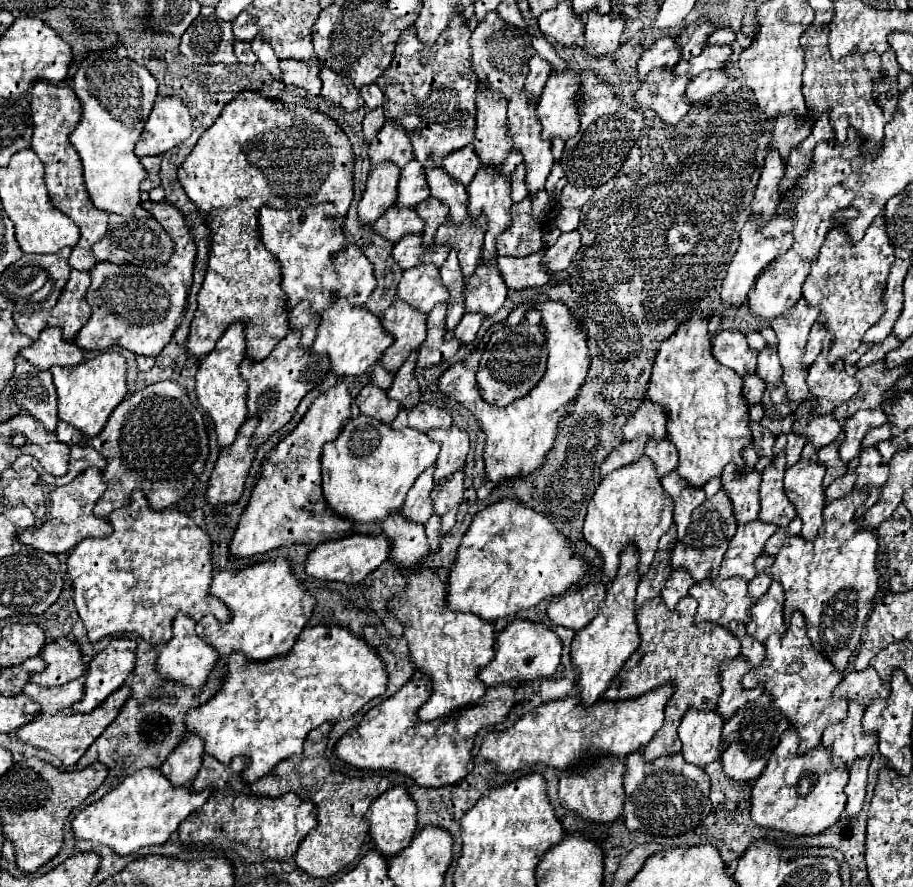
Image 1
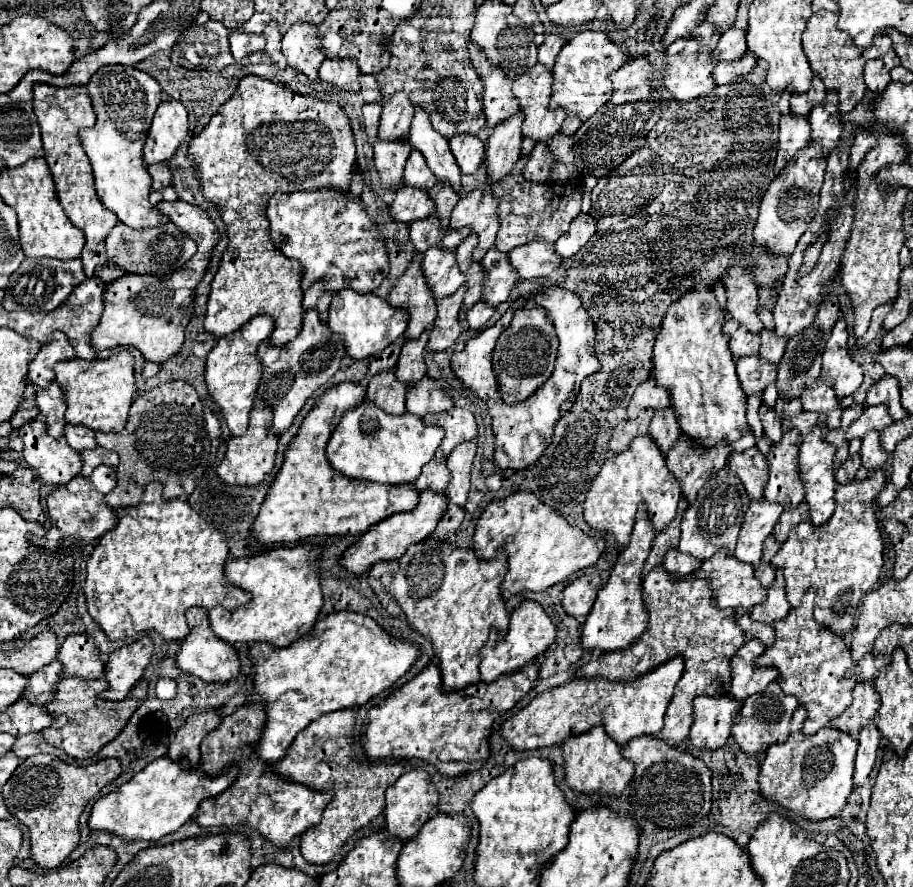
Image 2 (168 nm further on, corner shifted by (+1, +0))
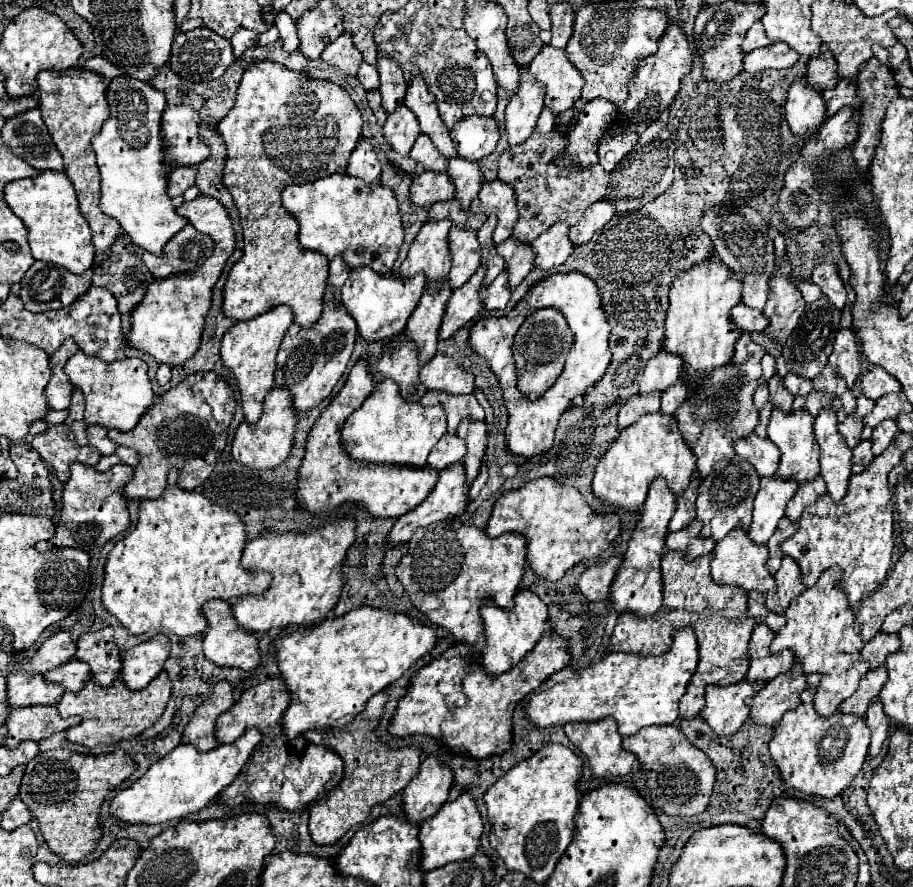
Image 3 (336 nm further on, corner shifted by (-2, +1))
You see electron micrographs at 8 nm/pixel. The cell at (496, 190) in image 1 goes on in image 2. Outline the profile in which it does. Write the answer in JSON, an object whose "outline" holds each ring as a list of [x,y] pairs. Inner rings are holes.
{"outline":[[[522,113],[514,115],[510,123],[502,123],[502,127],[494,127],[488,139],[486,159],[484,159],[490,185],[510,175],[512,167],[520,159],[520,143],[522,143],[520,125],[522,125]]]}

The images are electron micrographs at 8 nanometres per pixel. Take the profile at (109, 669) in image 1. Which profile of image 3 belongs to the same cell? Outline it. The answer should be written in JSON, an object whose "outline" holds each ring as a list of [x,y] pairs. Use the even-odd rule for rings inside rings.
{"outline":[[[159,634],[123,654],[121,678],[131,690],[143,690],[163,670],[165,660],[171,652],[171,640]]]}

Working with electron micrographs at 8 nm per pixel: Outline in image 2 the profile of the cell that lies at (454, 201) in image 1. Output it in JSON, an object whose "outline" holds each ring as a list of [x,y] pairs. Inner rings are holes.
{"outline":[[[420,107],[414,111],[414,119],[410,125],[410,145],[424,155],[430,171],[436,175],[438,181],[448,181],[456,193],[462,191],[462,173],[454,163],[454,155],[450,155],[448,141],[432,129],[426,111],[422,111]]]}

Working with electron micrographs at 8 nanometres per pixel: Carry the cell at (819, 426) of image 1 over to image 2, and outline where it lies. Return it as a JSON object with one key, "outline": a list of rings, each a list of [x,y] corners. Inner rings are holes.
{"outline":[[[810,385],[806,387],[806,393],[804,393],[804,409],[806,411],[820,411],[824,413],[828,419],[826,419],[826,427],[828,429],[836,429],[840,425],[840,415],[842,415],[842,409],[840,409],[840,403],[834,395],[834,389],[828,385]]]}

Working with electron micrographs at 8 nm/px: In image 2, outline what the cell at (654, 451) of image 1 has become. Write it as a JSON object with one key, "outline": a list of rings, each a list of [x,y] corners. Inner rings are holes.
{"outline":[[[668,407],[666,411],[656,411],[654,413],[648,435],[654,439],[654,443],[662,451],[662,455],[666,455],[676,445],[676,441],[680,437],[680,431],[678,431],[678,423],[674,419],[674,409],[672,407]]]}

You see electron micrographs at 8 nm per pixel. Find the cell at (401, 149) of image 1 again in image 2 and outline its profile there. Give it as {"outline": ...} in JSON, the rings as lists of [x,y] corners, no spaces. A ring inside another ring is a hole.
{"outline":[[[396,95],[394,99],[382,99],[382,117],[378,137],[384,141],[398,141],[410,137],[410,123],[414,119],[414,107],[408,103],[406,95]]]}

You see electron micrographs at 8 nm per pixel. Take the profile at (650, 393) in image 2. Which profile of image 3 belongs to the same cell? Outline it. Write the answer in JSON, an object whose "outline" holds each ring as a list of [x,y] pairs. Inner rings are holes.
{"outline":[[[657,352],[653,358],[649,358],[643,378],[641,378],[641,394],[649,394],[649,390],[667,390],[677,382],[679,372],[681,372],[681,356],[679,354],[669,354],[669,352]]]}

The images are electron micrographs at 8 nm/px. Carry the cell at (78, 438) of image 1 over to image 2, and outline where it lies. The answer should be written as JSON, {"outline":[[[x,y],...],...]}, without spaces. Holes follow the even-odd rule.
{"outline":[[[66,425],[64,427],[64,437],[66,441],[70,443],[72,449],[76,451],[84,451],[84,449],[96,449],[96,443],[94,443],[94,431],[88,429],[88,427],[82,427],[82,425]]]}

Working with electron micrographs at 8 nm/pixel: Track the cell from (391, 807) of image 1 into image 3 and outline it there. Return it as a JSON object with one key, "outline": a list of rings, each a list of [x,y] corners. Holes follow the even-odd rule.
{"outline":[[[427,756],[421,762],[419,774],[403,792],[403,810],[411,822],[423,822],[437,814],[447,802],[453,786],[453,770],[439,756]]]}

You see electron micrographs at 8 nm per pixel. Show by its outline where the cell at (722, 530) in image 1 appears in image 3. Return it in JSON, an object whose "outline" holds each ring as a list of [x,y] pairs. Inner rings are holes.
{"outline":[[[733,456],[729,460],[721,460],[713,466],[711,474],[701,480],[699,496],[697,496],[697,520],[703,522],[701,538],[723,540],[735,526],[749,526],[753,500],[759,490],[759,474],[757,470],[743,458]]]}

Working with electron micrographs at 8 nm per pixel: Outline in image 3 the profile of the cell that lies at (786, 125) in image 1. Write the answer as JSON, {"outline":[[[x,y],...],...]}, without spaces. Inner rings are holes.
{"outline":[[[821,44],[821,52],[809,60],[807,80],[817,90],[827,90],[827,88],[837,86],[837,82],[839,82],[837,62],[825,44]]]}

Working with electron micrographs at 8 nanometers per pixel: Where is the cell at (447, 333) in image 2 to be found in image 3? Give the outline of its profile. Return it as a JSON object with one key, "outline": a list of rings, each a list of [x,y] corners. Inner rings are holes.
{"outline":[[[479,266],[479,270],[461,288],[453,290],[453,294],[449,298],[449,304],[447,304],[443,324],[441,324],[441,330],[439,330],[439,336],[443,340],[451,338],[467,322],[481,316],[481,310],[485,306],[483,298],[479,296],[483,278],[485,278],[485,266]]]}

